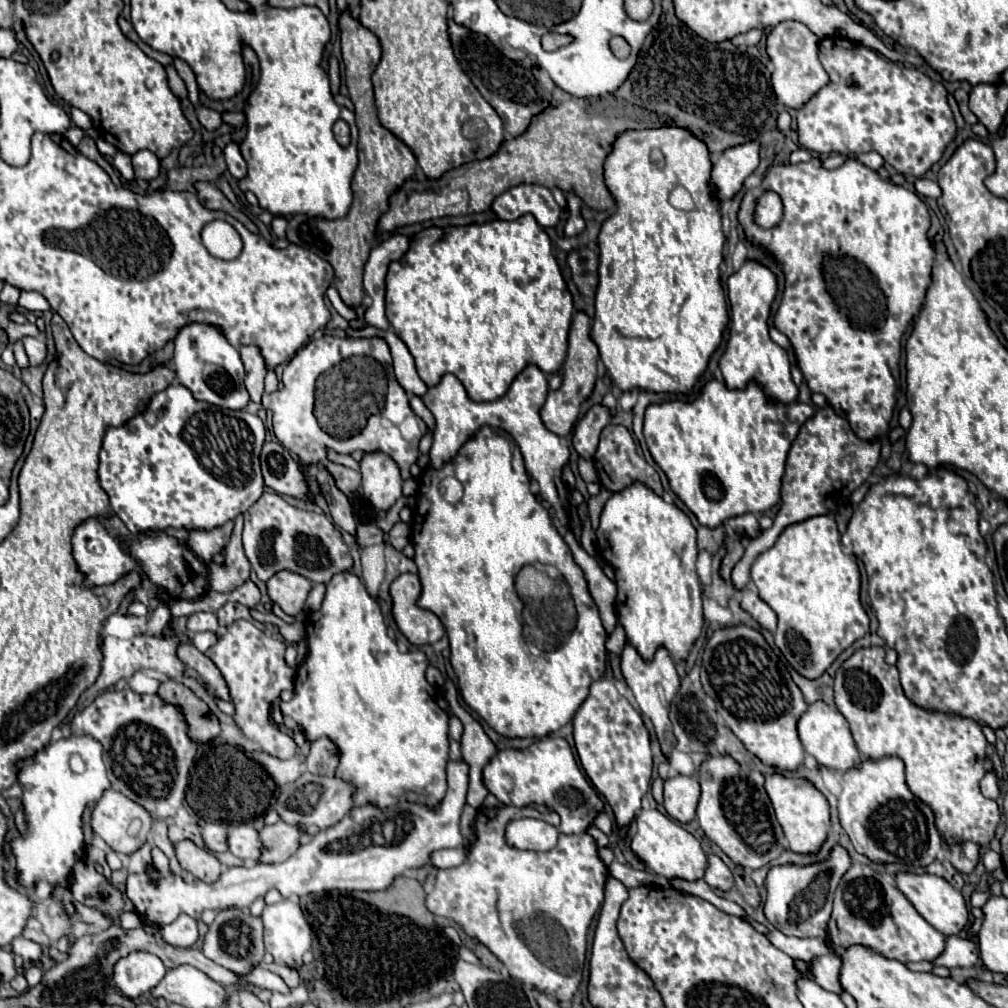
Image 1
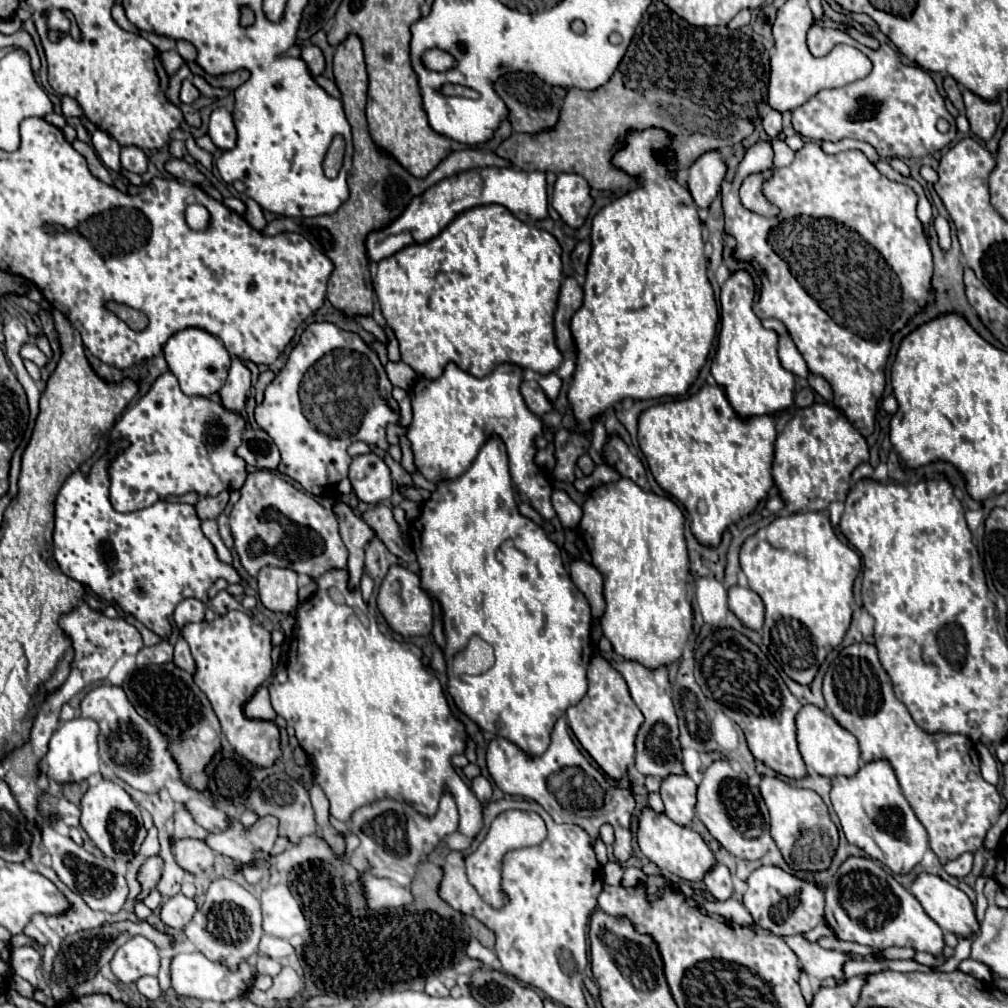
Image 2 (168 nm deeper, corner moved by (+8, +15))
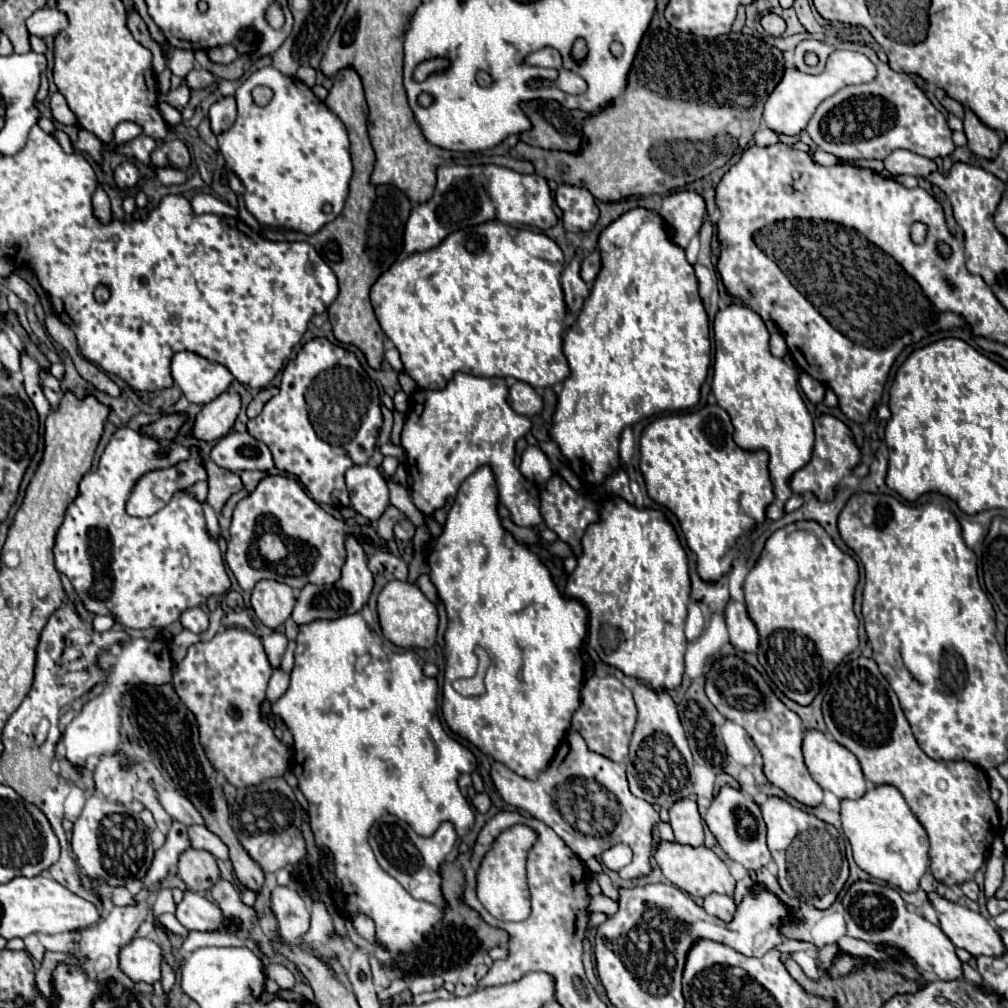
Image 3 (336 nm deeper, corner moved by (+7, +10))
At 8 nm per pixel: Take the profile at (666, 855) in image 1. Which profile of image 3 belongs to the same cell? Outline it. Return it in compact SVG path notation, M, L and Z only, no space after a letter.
M661 842L661 846L655 852L655 860L661 866L661 872L665 878L675 884L679 890L691 894L693 898L705 898L709 894L727 894L733 896L735 890L735 878L729 874L727 864L715 856L707 846L691 848L691 846L679 846L677 842Z

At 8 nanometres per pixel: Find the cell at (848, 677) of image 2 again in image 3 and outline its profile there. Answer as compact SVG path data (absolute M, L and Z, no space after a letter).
M861 656L835 670L835 682L825 700L825 722L833 740L857 756L871 784L889 784L903 794L929 834L929 860L935 880L945 886L973 880L989 856L993 838L1001 832L999 810L989 796L987 774L971 762L927 758L915 742L895 692L871 658Z

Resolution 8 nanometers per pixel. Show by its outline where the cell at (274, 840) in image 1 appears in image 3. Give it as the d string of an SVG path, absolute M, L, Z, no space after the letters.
M197 824L187 826L187 836L189 836L191 848L207 850L215 858L227 860L227 846L223 846L223 842L219 842L219 838L215 838L215 834L211 834L205 826L197 826Z

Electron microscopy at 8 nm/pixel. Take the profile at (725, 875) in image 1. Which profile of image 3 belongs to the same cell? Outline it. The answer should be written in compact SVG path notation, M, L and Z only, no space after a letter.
M711 894L703 900L703 908L707 914L723 920L723 922L731 922L733 914L735 914L735 902L733 898L723 898L723 894Z

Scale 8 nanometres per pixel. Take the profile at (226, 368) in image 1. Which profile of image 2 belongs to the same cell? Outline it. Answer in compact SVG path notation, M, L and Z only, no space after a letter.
M186 327L176 331L164 345L164 357L168 369L176 375L176 379L180 381L180 389L186 395L208 397L218 393L226 383L228 369L230 369L230 353L218 337L214 337L212 333L200 327Z

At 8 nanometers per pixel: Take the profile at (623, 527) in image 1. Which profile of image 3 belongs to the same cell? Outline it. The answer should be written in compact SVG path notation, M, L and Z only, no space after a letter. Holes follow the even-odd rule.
M609 498L601 510L601 522L591 524L583 536L583 554L577 560L575 572L567 578L565 594L569 598L579 600L585 604L589 612L589 632L587 644L599 654L599 658L625 676L637 678L651 686L655 692L675 690L681 686L683 678L683 658L687 650L685 638L685 618L687 618L687 604L689 604L689 568L687 568L687 554L673 530L673 526L665 520L659 510L639 510L627 504L621 498ZM607 622L623 630L623 644L617 652L607 654L599 646L599 626Z

